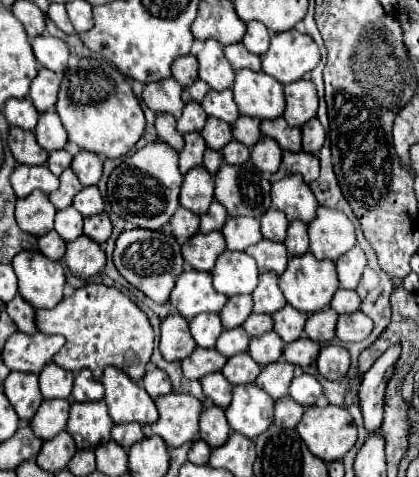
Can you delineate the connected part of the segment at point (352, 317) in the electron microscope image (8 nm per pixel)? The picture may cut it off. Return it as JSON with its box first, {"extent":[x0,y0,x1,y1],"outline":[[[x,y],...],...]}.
{"extent":[336,311,372,343],"outline":[[[362,311],[350,313],[350,315],[340,315],[336,323],[336,337],[342,343],[352,343],[352,341],[362,341],[370,335],[372,331],[372,319],[364,315]]]}

